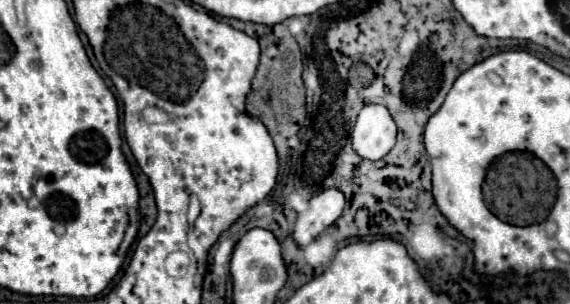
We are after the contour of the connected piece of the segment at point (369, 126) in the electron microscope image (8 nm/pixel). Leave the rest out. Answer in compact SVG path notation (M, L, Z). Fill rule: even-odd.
M368 104L360 110L352 130L352 146L366 160L380 160L396 144L396 124L390 112L380 104Z

